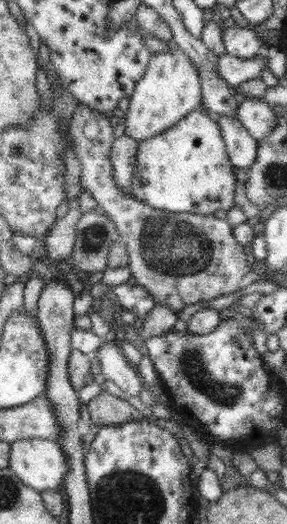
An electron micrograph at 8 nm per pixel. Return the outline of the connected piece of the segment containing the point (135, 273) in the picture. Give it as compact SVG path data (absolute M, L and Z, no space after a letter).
M77 103L77 108L71 114L68 134L72 142L72 152L80 166L80 190L90 194L100 209L115 224L119 242L127 252L129 274L135 284L141 286L153 298L155 304L163 304L172 312L179 312L195 302L208 302L212 298L230 294L244 288L247 284L258 280L270 280L268 273L250 272L246 261L244 246L238 244L233 237L231 225L213 215L176 213L152 209L144 203L136 201L129 192L124 192L113 181L112 167L110 167L110 148L113 142L113 129L104 112Z

